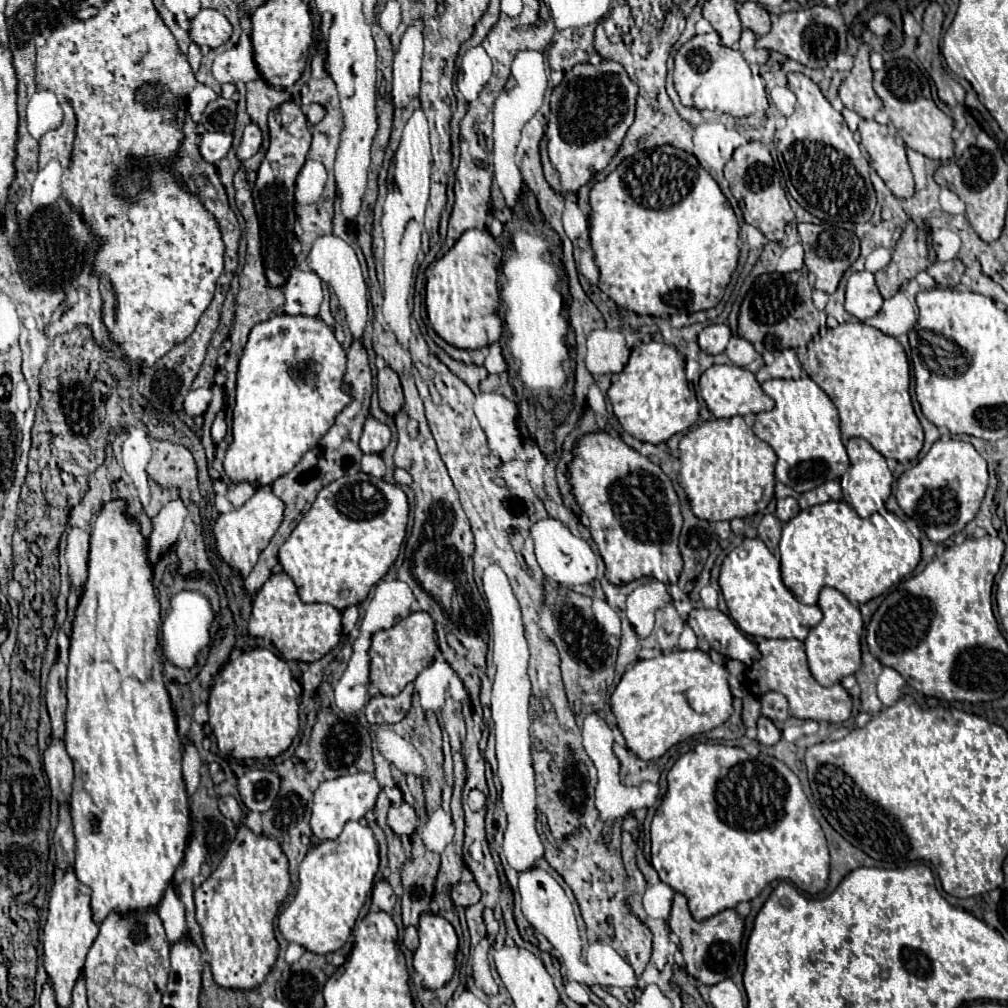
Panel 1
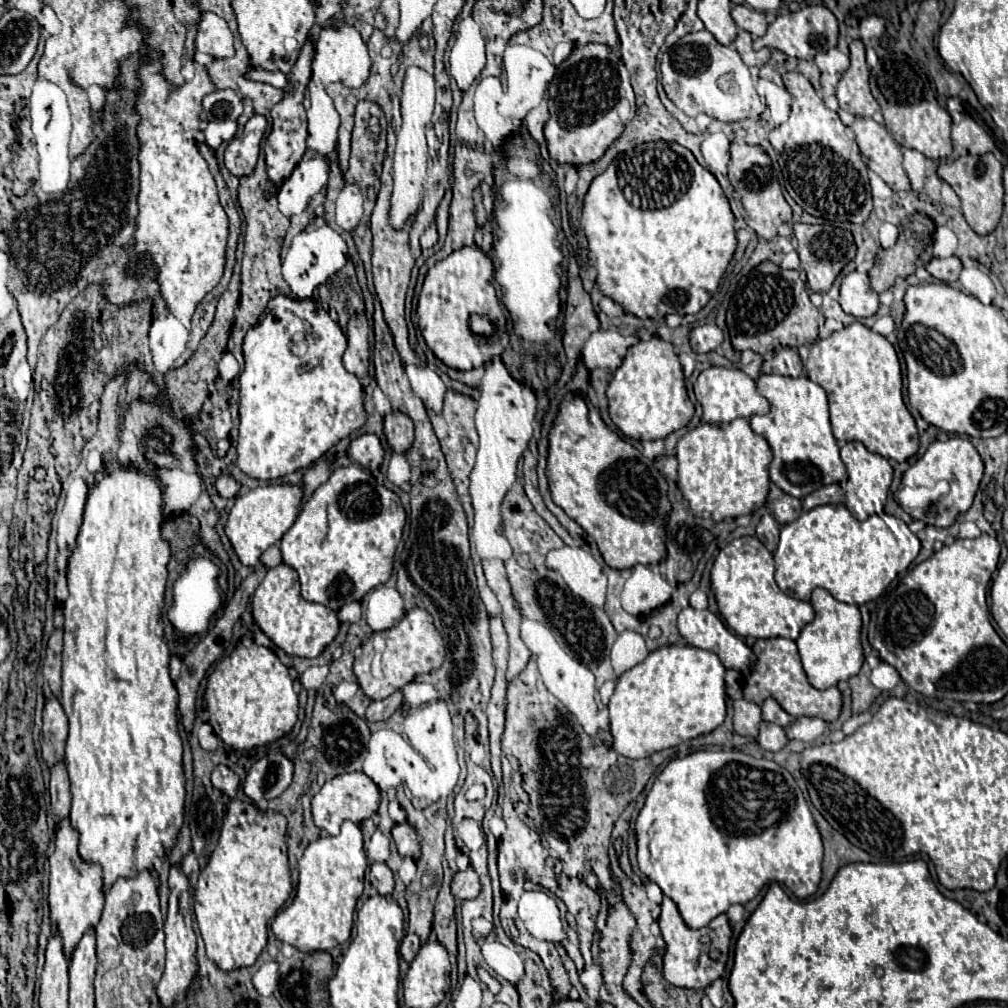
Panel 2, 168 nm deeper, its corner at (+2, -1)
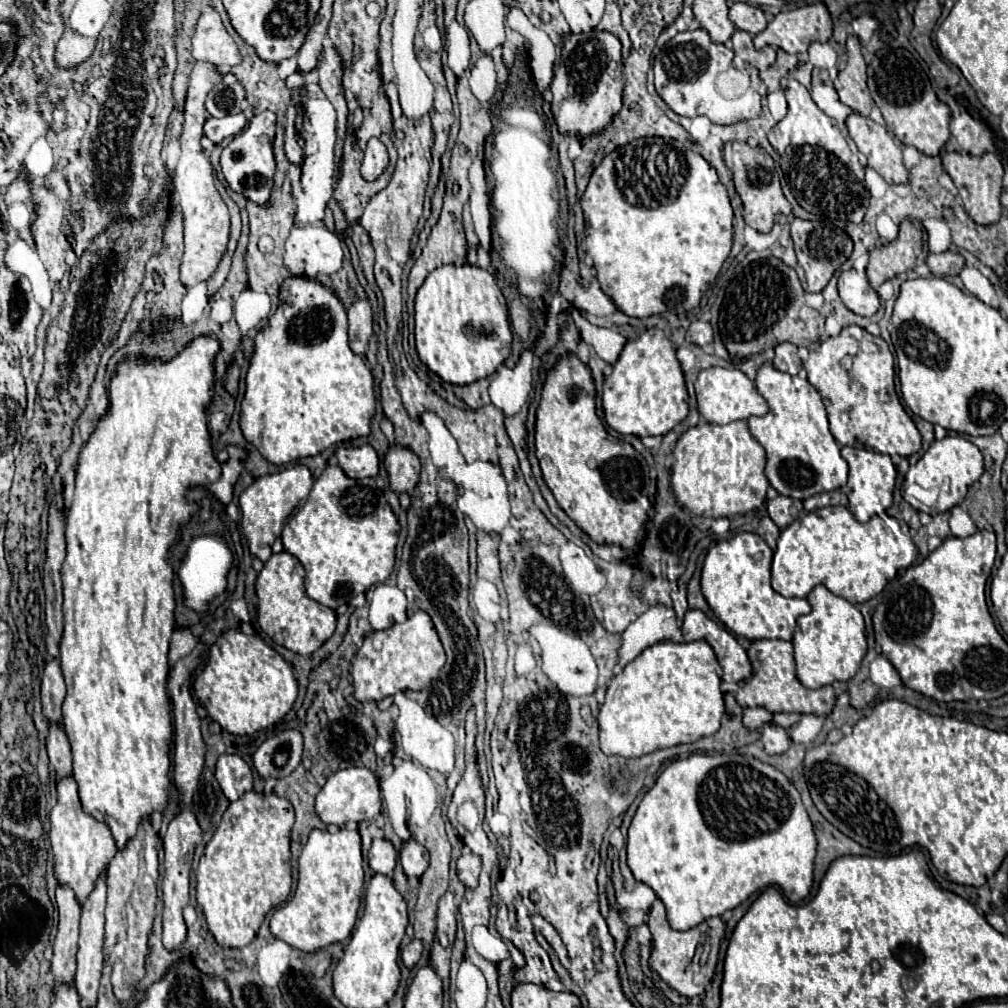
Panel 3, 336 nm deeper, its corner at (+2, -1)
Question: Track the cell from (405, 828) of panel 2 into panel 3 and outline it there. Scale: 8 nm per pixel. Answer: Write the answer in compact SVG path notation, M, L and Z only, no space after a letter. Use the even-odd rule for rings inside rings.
M415 839L405 841L403 849L401 849L401 865L407 877L421 877L429 865L429 855L427 849L419 843L415 843Z

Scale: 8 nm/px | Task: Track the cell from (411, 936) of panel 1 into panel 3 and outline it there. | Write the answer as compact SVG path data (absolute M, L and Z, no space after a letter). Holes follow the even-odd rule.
M413 939L409 945L405 945L401 949L401 961L407 969L413 969L421 957L421 951L423 951L423 943L419 939Z

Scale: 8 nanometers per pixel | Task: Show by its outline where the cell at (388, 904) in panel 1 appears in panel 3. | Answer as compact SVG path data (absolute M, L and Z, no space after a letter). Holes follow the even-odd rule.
M375 837L373 845L369 849L369 865L373 871L383 873L383 875L393 875L393 867L397 861L397 851L393 843L385 837Z

